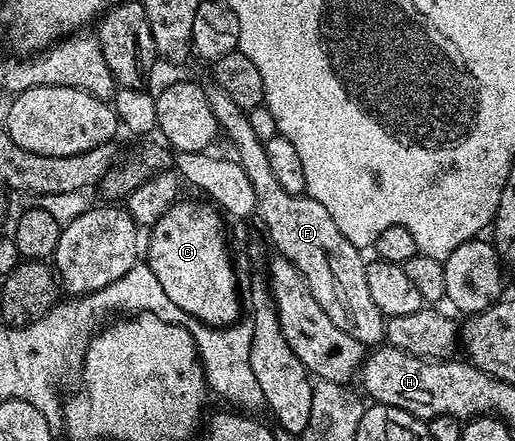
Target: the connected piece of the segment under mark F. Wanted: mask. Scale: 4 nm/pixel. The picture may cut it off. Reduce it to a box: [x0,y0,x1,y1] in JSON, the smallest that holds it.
[206,84,386,348]

